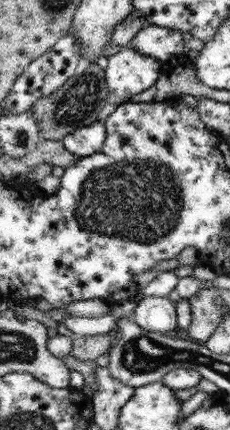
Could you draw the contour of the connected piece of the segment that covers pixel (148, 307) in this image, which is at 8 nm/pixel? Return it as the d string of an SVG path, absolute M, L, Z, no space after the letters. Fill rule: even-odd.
M146 296L141 299L133 313L135 323L147 331L171 331L177 328L178 315L175 315L175 303L168 298Z

